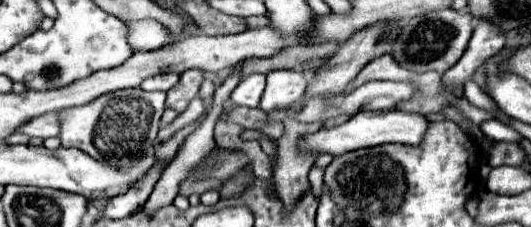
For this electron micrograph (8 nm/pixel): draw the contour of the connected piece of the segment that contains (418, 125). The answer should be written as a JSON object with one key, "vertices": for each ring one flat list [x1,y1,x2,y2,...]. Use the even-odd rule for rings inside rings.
{"vertices":[[388,110,388,112,362,112,350,118,348,122,334,126,330,130,318,130,316,134,310,134,308,138,300,140,302,150,316,150,316,152,328,152,334,156,358,150,358,148,370,148,378,144,408,144,418,146,428,130,430,122,422,114,410,114,402,110]]}

